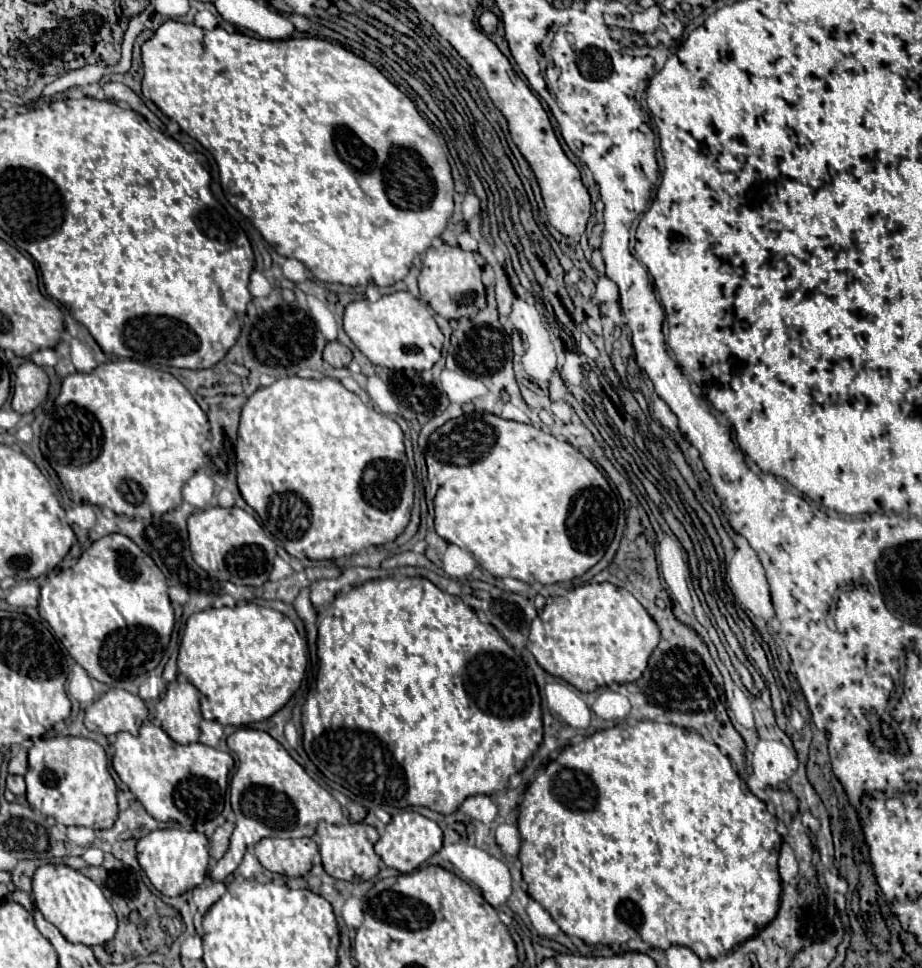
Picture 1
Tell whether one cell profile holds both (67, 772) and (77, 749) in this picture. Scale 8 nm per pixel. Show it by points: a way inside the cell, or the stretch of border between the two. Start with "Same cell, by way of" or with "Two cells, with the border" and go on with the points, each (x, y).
Same cell, by way of (77, 761)

